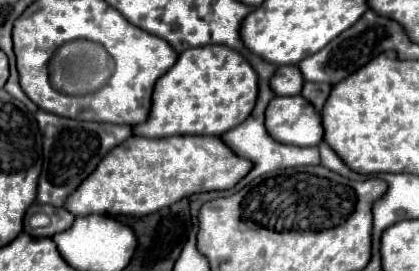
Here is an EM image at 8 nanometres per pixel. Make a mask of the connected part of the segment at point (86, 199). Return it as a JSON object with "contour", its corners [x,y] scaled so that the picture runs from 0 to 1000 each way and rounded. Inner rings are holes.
{"contour":[[[313,502],[308,517],[298,517],[298,531],[270,546],[260,576],[251,576],[251,590],[241,590],[227,635],[208,649],[208,664],[184,694],[184,708],[174,708],[174,723],[165,723],[155,768],[179,797],[208,797],[222,782],[260,797],[279,790],[351,797],[470,708],[556,694],[575,657],[585,657],[599,635],[599,620],[604,598],[566,576],[523,502],[403,502],[403,509]]]}

